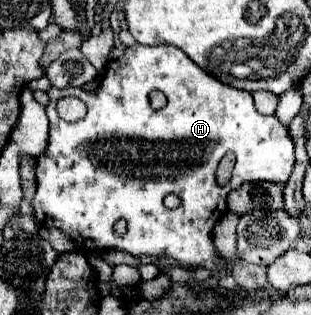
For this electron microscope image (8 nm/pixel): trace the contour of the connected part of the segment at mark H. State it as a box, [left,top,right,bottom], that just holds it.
[31,44,295,270]

